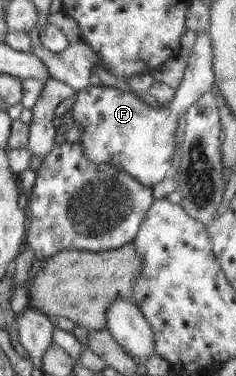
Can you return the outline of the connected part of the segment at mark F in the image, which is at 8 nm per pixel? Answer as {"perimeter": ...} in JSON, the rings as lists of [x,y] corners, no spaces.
{"perimeter":[[[207,31],[197,33],[195,45],[187,51],[188,65],[184,77],[176,89],[173,99],[156,109],[146,103],[143,97],[137,97],[137,93],[129,93],[112,86],[91,86],[89,89],[78,91],[77,100],[72,106],[73,125],[83,126],[83,135],[79,139],[79,145],[84,146],[84,155],[93,162],[105,162],[119,170],[131,174],[145,186],[154,187],[156,183],[163,181],[164,177],[172,173],[173,156],[176,153],[175,131],[179,127],[181,117],[201,95],[214,87],[215,75],[213,73],[213,47],[211,37]]]}

